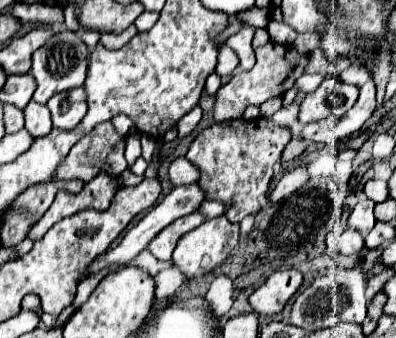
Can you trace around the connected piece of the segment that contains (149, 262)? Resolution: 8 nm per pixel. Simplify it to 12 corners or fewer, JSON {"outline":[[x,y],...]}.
{"outline":[[141,251],[129,265],[137,265],[151,275],[173,265],[159,261],[149,251]]}

